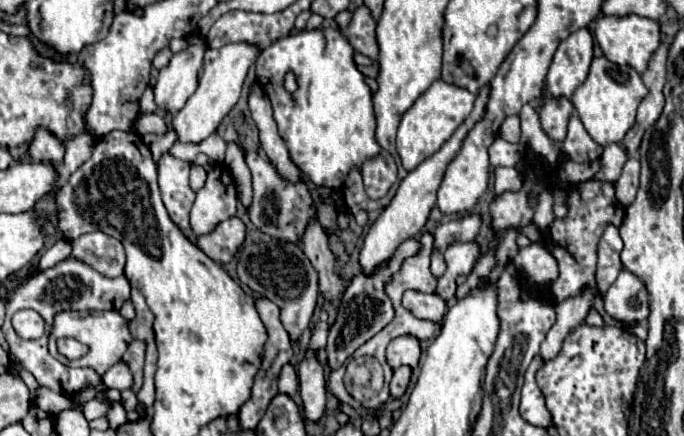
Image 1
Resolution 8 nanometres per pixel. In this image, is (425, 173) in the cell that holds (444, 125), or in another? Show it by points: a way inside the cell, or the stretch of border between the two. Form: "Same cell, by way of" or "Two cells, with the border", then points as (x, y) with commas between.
Two cells, with the border (408, 171), (414, 170), (416, 166), (419, 166), (424, 160), (435, 154), (444, 145), (444, 142), (452, 137), (452, 134), (470, 116), (476, 101)

